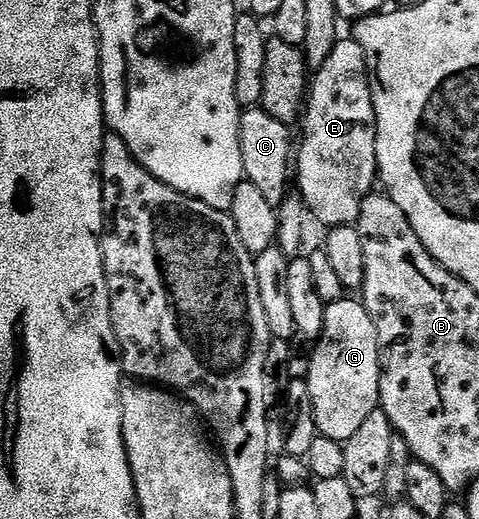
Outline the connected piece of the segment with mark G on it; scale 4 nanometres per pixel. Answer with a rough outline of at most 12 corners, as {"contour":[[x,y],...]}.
{"contour":[[326,304],[306,380],[318,434],[344,444],[379,407],[377,329]]}

